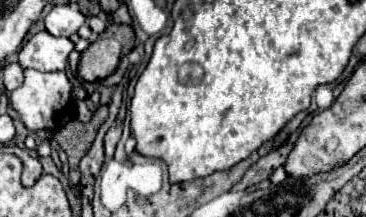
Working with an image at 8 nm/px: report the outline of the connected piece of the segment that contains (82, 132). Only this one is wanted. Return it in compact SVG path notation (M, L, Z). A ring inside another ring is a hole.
M99 106L89 124L83 124L79 120L69 120L63 128L59 128L55 132L53 138L69 156L69 184L71 186L79 186L81 174L79 174L77 166L79 166L81 158L87 154L87 150L91 148L95 134L105 120L107 120L107 106Z

